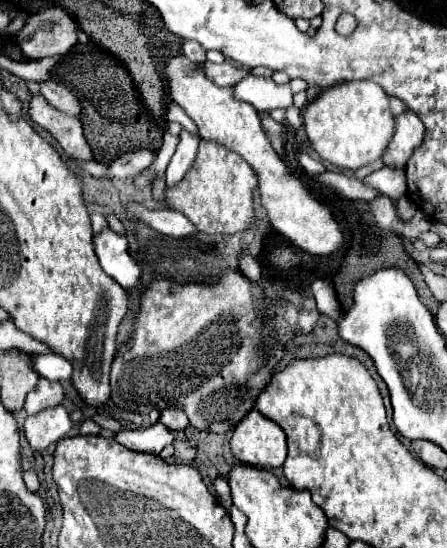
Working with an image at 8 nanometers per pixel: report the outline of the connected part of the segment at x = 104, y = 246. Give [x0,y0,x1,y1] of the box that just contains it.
[94,229,142,291]

